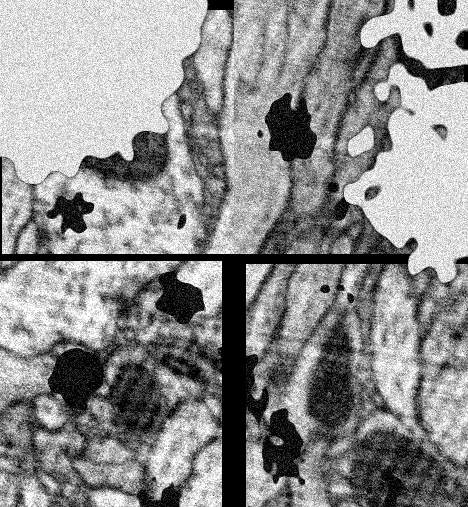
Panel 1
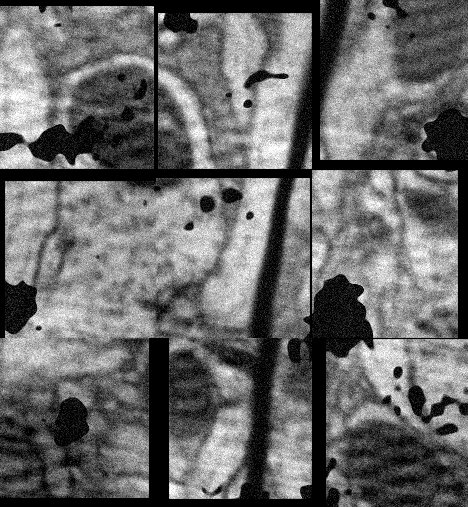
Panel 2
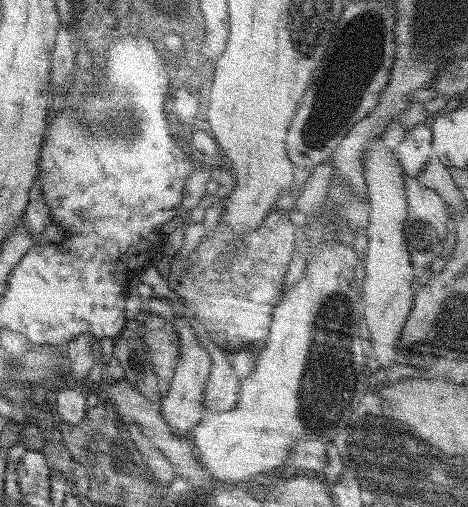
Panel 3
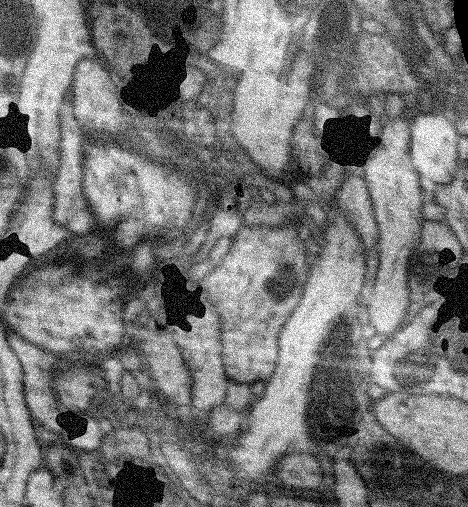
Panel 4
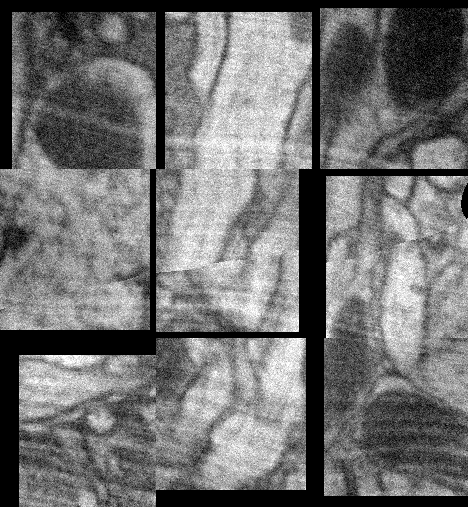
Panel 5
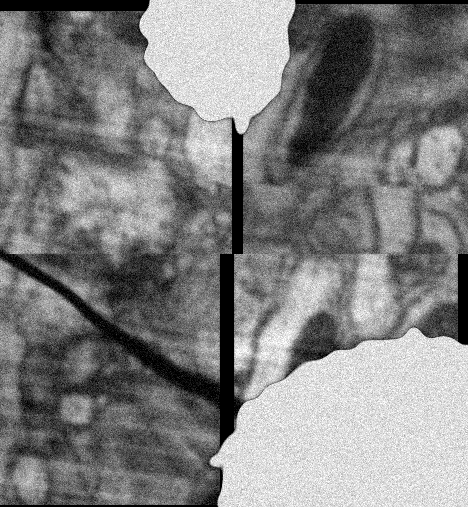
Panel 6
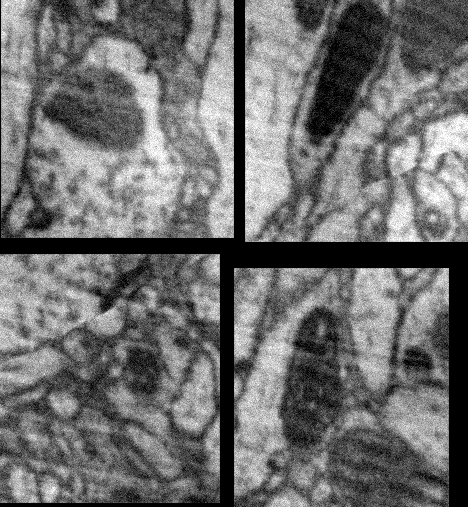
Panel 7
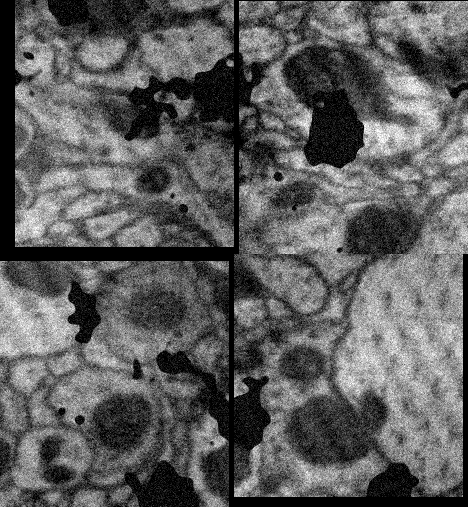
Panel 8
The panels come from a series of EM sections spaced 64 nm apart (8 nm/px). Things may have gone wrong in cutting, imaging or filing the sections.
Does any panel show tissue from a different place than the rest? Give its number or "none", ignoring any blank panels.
8

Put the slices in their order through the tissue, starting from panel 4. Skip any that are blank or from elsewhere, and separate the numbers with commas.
4, 6, 3, 7, 5, 1, 2

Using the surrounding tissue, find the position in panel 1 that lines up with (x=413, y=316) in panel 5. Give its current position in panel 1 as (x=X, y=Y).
(x=406, y=324)

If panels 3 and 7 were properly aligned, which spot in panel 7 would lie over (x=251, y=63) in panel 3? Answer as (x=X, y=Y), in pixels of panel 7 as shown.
(x=253, y=52)

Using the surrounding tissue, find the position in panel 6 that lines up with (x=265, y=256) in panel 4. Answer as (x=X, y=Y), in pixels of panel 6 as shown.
(x=242, y=259)

